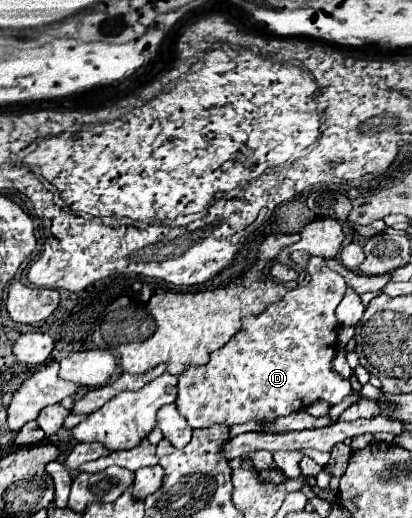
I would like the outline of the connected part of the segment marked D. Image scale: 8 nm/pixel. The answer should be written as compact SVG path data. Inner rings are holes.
M310 257L308 261L310 281L290 289L282 301L268 305L262 313L242 319L242 331L226 343L226 347L212 351L210 361L202 367L190 367L178 377L178 395L176 407L186 417L192 429L210 427L216 423L236 425L252 419L272 421L280 415L290 415L292 411L304 409L316 399L326 399L330 405L342 403L348 395L354 395L352 385L332 369L332 357L336 355L336 335L338 321L334 309L344 297L346 283L344 277L330 271L322 257Z

